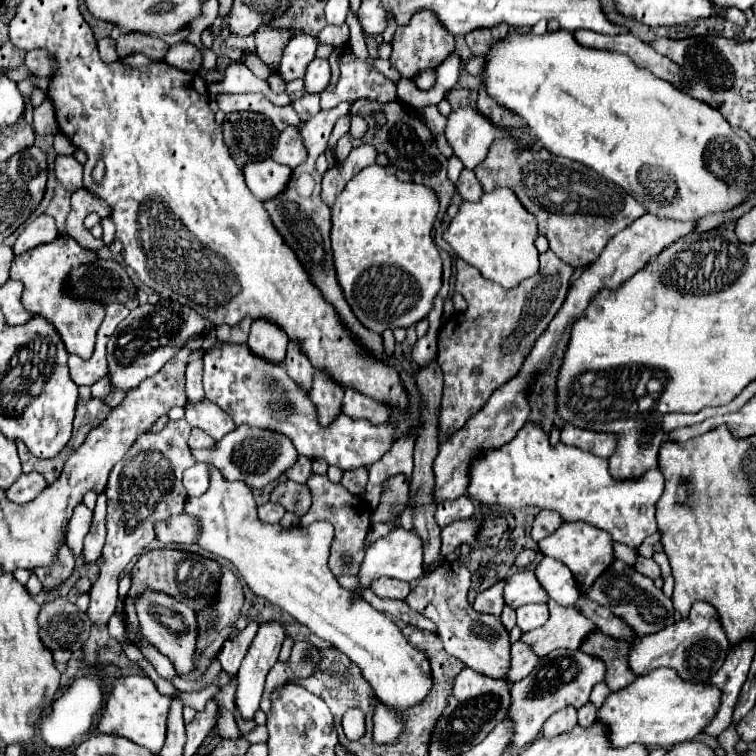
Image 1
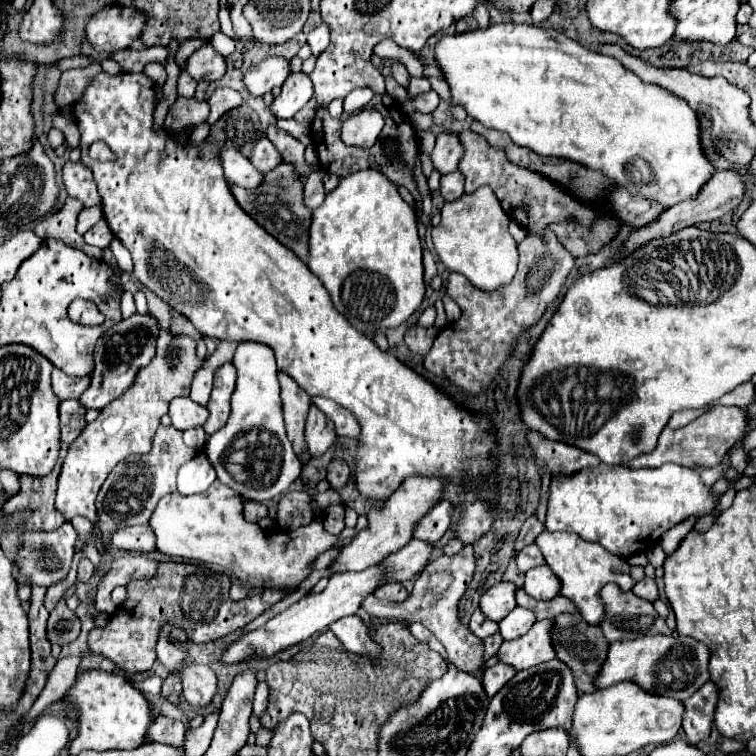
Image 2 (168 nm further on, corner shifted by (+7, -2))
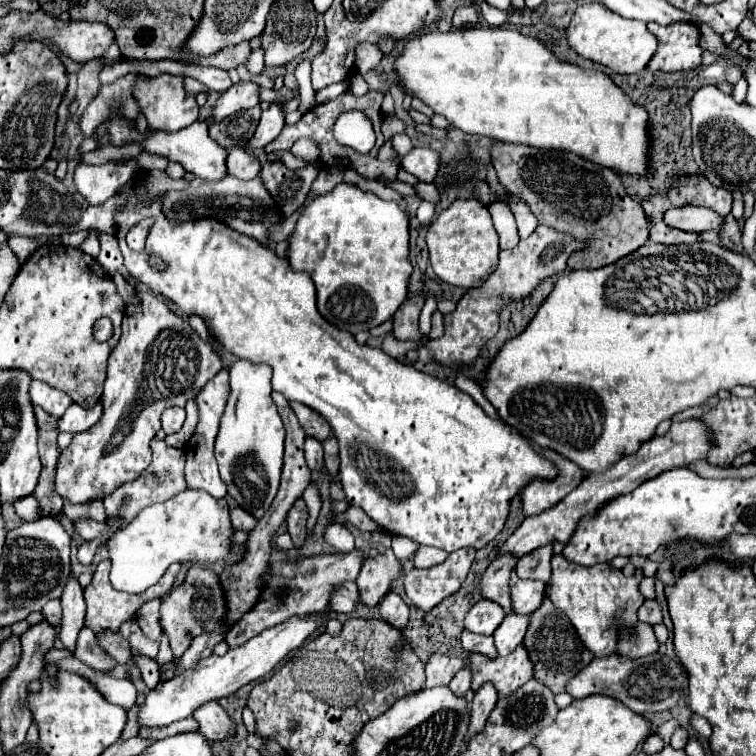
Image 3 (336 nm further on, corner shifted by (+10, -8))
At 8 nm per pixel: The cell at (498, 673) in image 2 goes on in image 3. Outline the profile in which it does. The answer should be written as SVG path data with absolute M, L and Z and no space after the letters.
M486 683L486 685L482 685L478 691L476 691L476 695L474 695L474 699L472 699L472 711L470 711L470 733L466 735L466 741L474 735L474 733L478 733L478 731L482 731L482 727L484 727L484 723L486 723L486 719L488 719L488 715L490 715L490 711L494 709L494 705L496 705L496 701L498 701L498 691L496 691L496 687L490 683Z

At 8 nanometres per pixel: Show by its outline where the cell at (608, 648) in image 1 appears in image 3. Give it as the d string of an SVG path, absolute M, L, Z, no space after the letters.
M548 597L540 609L530 613L530 627L524 637L524 645L530 653L530 659L534 661L534 677L538 677L538 681L544 685L550 685L554 693L566 691L566 683L574 677L574 673L582 671L594 659L594 655L580 641L574 625L558 607L552 605Z

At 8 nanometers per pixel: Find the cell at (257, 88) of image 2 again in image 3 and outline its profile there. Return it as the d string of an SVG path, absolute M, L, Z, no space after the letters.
M240 79L224 95L220 95L220 99L218 99L218 103L216 103L214 111L212 111L212 119L218 121L218 119L228 117L230 113L236 113L240 109L260 105L260 89L262 87L258 83Z

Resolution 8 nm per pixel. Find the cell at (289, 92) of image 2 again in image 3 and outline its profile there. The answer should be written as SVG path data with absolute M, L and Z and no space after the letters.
M272 103L268 109L262 111L262 119L258 123L258 129L254 137L250 139L250 149L266 147L270 141L274 141L282 127L286 125L286 113L284 113L284 103Z

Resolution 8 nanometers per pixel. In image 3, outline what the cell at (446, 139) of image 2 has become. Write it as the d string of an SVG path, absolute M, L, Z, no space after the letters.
M416 147L402 157L402 169L412 173L418 181L434 181L440 169L440 153L430 147Z

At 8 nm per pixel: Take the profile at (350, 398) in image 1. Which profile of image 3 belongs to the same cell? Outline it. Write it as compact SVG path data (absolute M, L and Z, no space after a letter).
M292 401L290 407L294 409L294 413L296 413L296 417L298 417L306 435L316 437L318 441L326 441L326 439L334 437L334 429L330 427L330 423L320 413L316 413L314 409L310 409L302 403L296 403L296 401Z

